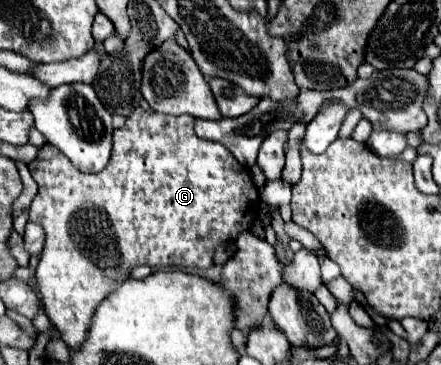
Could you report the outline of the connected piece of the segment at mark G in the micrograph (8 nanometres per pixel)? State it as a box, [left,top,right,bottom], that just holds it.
[28,106,258,348]

